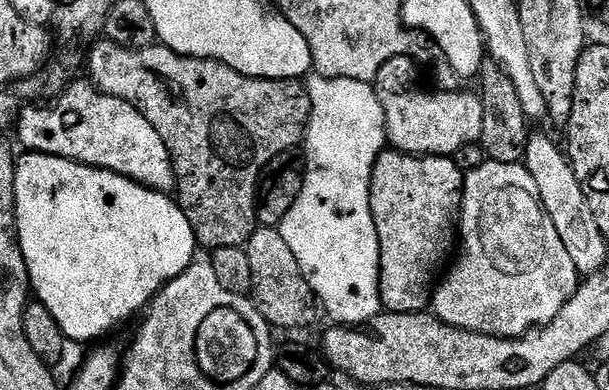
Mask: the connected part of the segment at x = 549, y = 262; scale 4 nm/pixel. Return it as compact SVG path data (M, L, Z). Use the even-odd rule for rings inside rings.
M487 160L481 163L477 168L467 171L463 179L462 191L462 209L460 211L460 250L462 246L462 255L458 258L458 263L445 271L444 277L437 283L436 289L432 295L432 313L434 317L449 326L455 326L461 330L471 330L477 334L487 334L493 338L520 338L529 330L539 326L546 325L568 304L568 300L578 290L580 275L576 264L572 264L572 256L568 256L568 251L564 248L564 240L560 240L560 232L556 232L556 224L552 224L552 216L548 216L541 200L538 198L538 189L536 180L528 172L523 163L504 164L502 161Z

